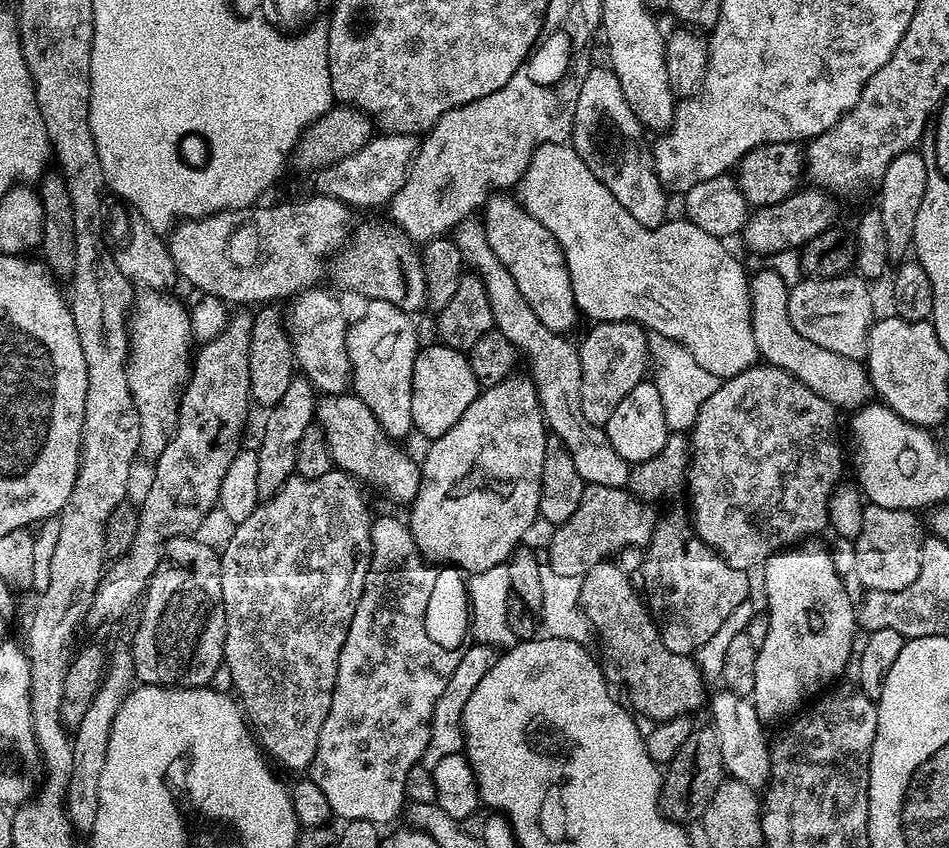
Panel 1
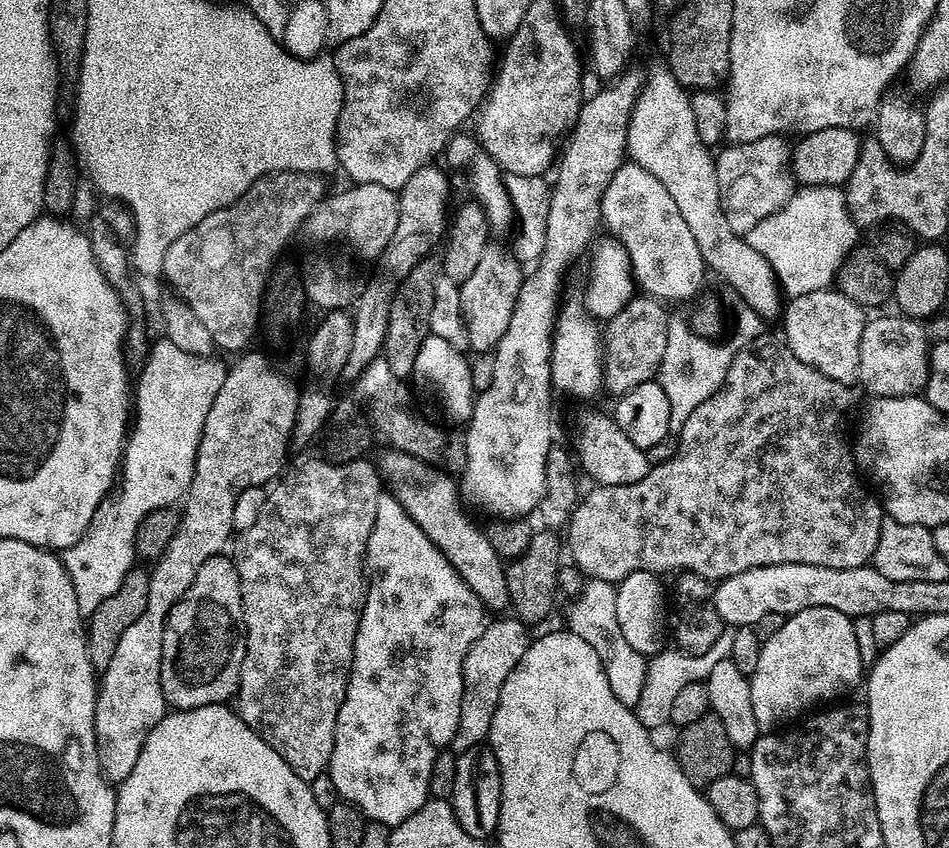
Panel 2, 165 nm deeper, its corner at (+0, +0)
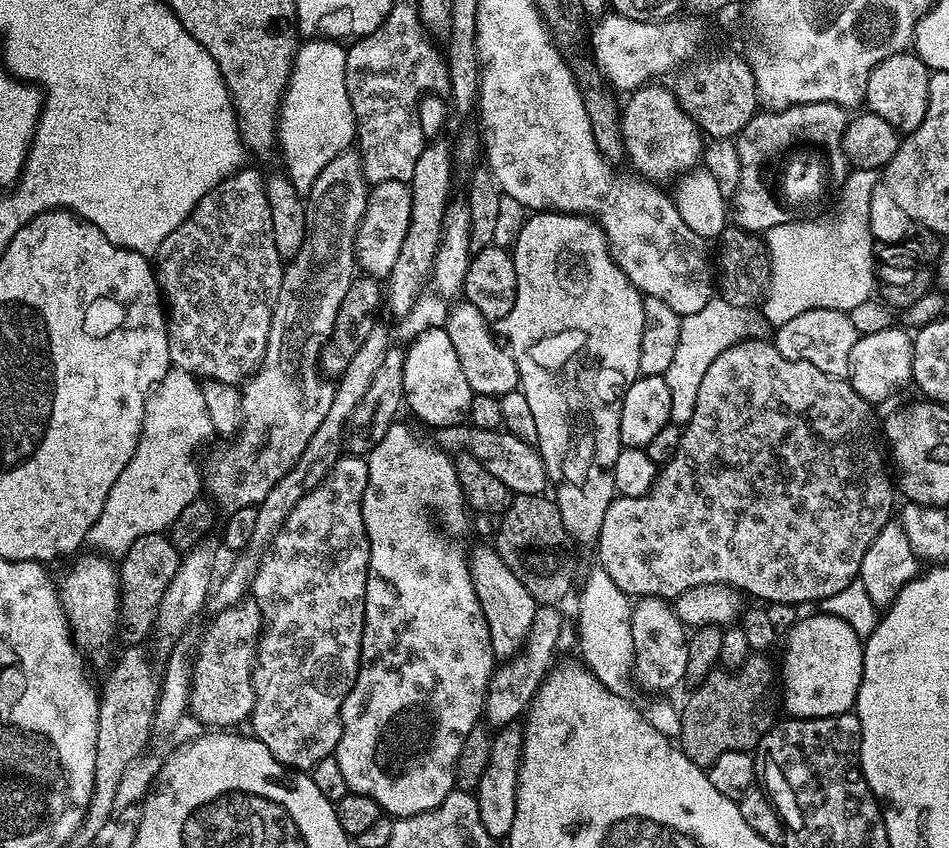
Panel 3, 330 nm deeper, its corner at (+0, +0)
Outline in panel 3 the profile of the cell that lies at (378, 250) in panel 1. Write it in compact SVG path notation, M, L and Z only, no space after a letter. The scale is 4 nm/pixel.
M460 298L455 303L448 309L448 320L443 327L446 334L450 334L450 342L454 345L454 350L458 353L458 363L462 366L462 375L466 382L470 382L473 393L504 398L507 392L517 391L520 371L511 351L499 339L496 341L492 337L493 325L482 314L482 310L478 310L478 306L468 300Z

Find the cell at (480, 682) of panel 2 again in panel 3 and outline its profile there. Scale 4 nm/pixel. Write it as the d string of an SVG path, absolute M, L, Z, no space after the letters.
M556 606L537 607L536 617L532 628L528 631L528 639L525 640L524 647L515 656L505 659L501 663L504 664L501 668L499 665L493 671L492 681L488 683L488 697L484 699L483 715L483 719L489 720L487 723L493 729L517 723L527 713L528 705L536 697L536 691L552 671L554 661L557 659L556 647L559 646L560 635L564 632L564 620L560 617L560 610Z

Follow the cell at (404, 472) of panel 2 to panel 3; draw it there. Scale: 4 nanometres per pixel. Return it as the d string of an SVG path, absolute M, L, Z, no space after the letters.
M491 543L480 544L473 552L471 549L468 569L474 582L474 594L478 594L478 602L482 606L482 614L490 630L493 657L515 656L524 647L528 631L536 617L538 605L535 598L530 594L530 590L526 590L526 586L522 586L522 582L518 582L518 578L514 578L510 566L502 562Z

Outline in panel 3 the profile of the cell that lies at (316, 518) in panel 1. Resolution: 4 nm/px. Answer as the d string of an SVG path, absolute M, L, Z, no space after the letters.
M351 454L341 455L333 464L323 482L314 486L290 510L284 524L276 531L276 535L268 541L260 556L260 564L256 567L256 573L250 585L250 596L258 602L262 627L260 640L256 644L256 663L252 666L252 685L254 686L254 706L250 721L252 723L252 735L264 743L278 758L278 762L286 768L293 770L311 770L322 762L322 758L335 753L340 735L342 734L342 706L354 686L354 682L360 673L360 647L362 646L362 634L364 633L364 611L366 610L366 582L368 581L368 567L370 566L370 542L366 534L366 526L362 518L362 498L366 494L368 485L368 462L365 457Z

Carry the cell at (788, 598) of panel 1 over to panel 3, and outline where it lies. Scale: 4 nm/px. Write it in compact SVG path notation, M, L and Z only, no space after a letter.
M815 614L806 615L796 621L786 636L788 645L784 648L784 665L778 668L778 684L782 689L782 708L789 717L797 720L822 718L823 716L840 716L852 712L856 706L858 690L862 682L864 669L864 646L862 638L842 618Z

